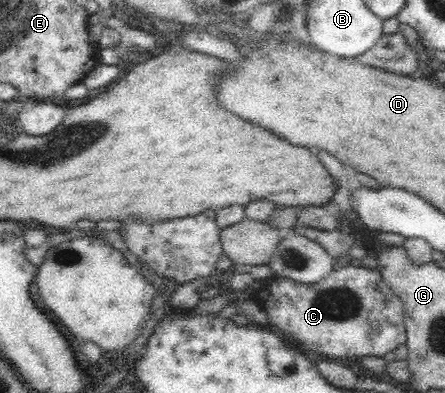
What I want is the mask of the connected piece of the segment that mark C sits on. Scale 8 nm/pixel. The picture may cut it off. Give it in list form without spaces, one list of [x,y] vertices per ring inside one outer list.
[[[348,265],[332,271],[326,279],[315,284],[304,285],[284,277],[270,277],[268,284],[250,299],[267,313],[267,322],[274,325],[280,333],[294,337],[304,349],[324,353],[330,357],[353,359],[362,356],[384,357],[407,341],[407,321],[402,301],[384,283],[381,272],[362,266]]]

